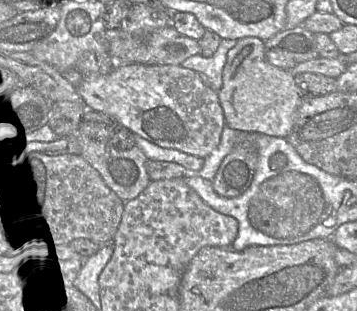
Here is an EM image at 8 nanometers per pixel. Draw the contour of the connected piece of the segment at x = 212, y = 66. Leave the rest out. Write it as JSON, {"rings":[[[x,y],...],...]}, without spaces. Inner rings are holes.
{"rings":[[[222,39],[213,56],[206,58],[201,55],[194,55],[183,61],[180,66],[206,75],[212,83],[210,88],[218,93],[223,84],[222,72],[227,53],[237,44],[237,41],[234,39]]]}

